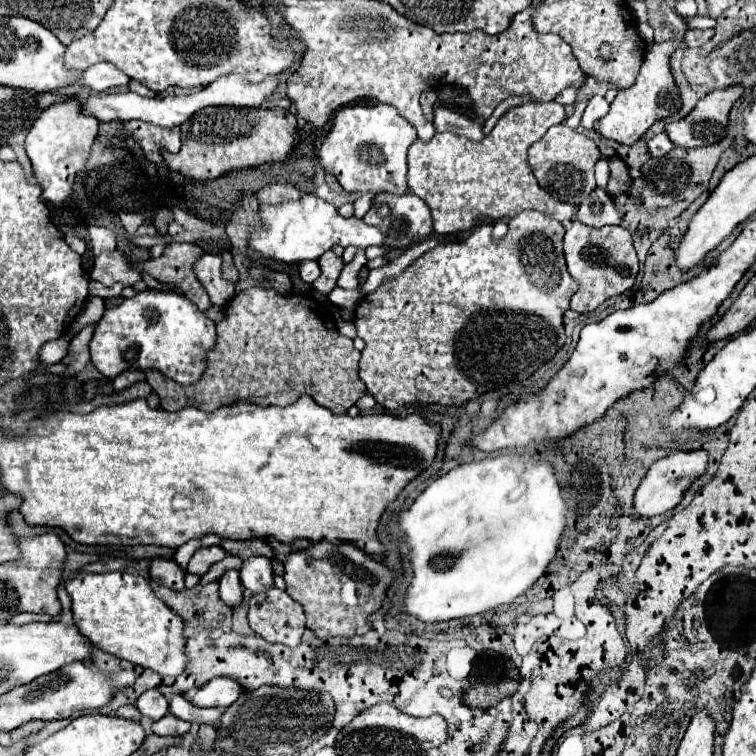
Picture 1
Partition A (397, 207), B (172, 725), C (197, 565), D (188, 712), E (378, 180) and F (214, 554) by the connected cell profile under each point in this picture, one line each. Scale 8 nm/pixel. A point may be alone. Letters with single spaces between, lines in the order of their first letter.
A
B
C F
D
E

